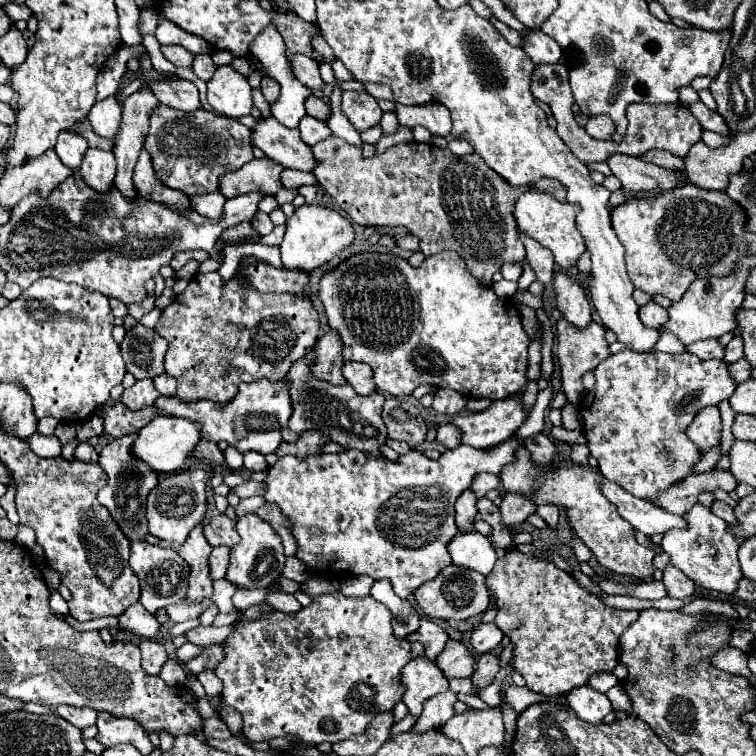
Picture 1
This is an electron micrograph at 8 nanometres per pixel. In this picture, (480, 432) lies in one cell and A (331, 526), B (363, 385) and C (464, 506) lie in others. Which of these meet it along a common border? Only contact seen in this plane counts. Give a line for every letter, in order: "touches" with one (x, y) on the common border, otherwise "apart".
A: touches (489, 446)
B: apart
C: apart

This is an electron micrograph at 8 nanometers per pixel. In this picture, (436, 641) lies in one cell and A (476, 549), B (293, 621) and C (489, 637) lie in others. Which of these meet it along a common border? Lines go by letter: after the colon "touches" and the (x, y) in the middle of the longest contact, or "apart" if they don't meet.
A: apart
B: touches (419, 641)
C: apart

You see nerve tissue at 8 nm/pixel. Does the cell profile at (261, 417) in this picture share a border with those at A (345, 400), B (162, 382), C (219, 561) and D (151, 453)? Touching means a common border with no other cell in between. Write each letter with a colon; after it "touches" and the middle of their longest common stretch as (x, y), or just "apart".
A: touches (293, 405)
B: touches (168, 395)
C: apart
D: touches (186, 418)

